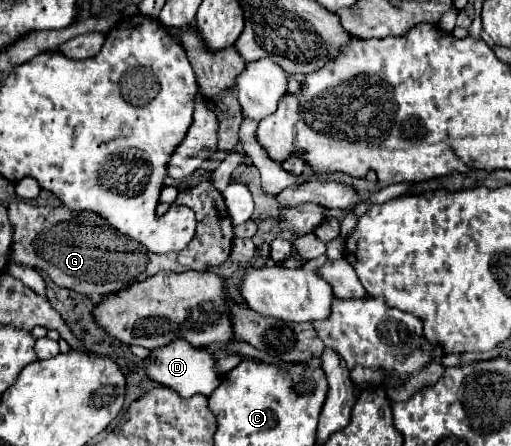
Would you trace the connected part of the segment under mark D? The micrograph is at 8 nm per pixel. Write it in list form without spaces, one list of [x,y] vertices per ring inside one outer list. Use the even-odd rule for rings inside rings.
[[[176,338],[166,348],[154,348],[144,362],[144,370],[152,382],[174,390],[182,398],[190,398],[194,394],[210,396],[220,386],[222,380],[220,380],[220,374],[216,372],[214,364],[216,364],[216,358],[208,348],[196,348],[196,346],[190,346],[182,338]]]

